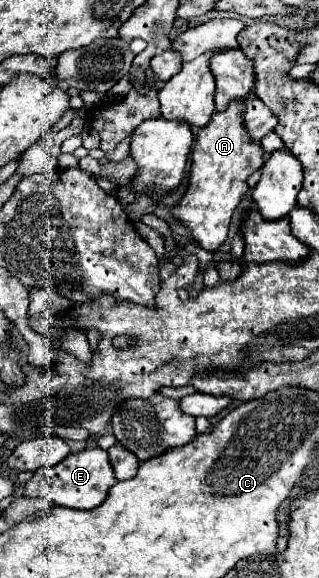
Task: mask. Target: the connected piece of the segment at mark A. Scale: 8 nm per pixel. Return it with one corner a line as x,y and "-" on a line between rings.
233,99
225,111
217,111
207,127
199,131
191,153
189,189
181,203
173,209
173,215
191,229
193,239
207,251
219,249
225,241
233,211
249,191
247,177
263,165
265,149
259,141
251,139
247,127
243,125
243,111
243,101

